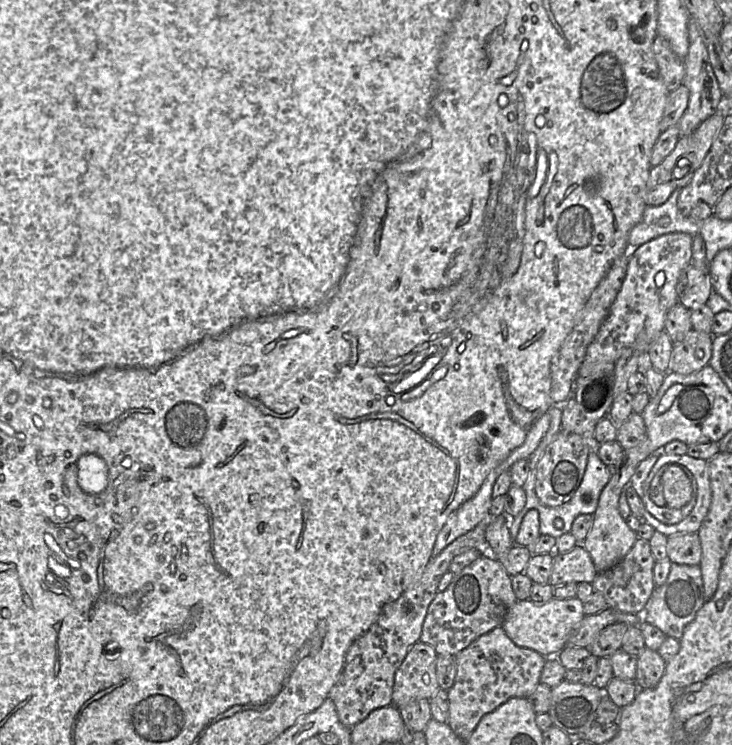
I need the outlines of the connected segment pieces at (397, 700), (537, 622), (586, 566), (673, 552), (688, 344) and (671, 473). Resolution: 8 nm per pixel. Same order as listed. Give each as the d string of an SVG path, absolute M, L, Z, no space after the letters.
M418 641L409 649L395 673L392 705L400 707L413 700L430 699L440 689L436 660L437 653L429 644Z
M554 597L544 604L536 604L530 599L517 600L507 612L501 627L516 645L538 652L547 661L548 658L558 659L558 654L566 646L569 632L584 616L583 602L578 597Z
M577 544L566 553L553 554L553 566L548 584L553 587L567 583L592 583L598 571L588 551Z
M677 533L668 536L667 555L675 564L699 565L702 548L698 533Z
M691 329L681 342L673 343L669 371L689 375L709 365L713 335Z
M672 464L662 475L663 495L668 508L680 509L692 497L691 480L681 469L683 465Z

